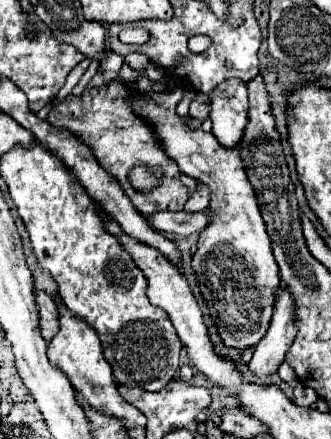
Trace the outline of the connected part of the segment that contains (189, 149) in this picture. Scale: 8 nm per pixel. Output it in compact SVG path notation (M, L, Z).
M183 89L155 93L149 99L135 99L133 107L143 119L153 123L163 149L175 159L179 169L189 177L207 183L211 189L209 207L213 211L213 221L199 235L193 269L223 343L227 347L245 349L257 345L269 327L273 291L279 285L279 267L239 151L223 147L213 133L189 129L175 111L181 97Z

